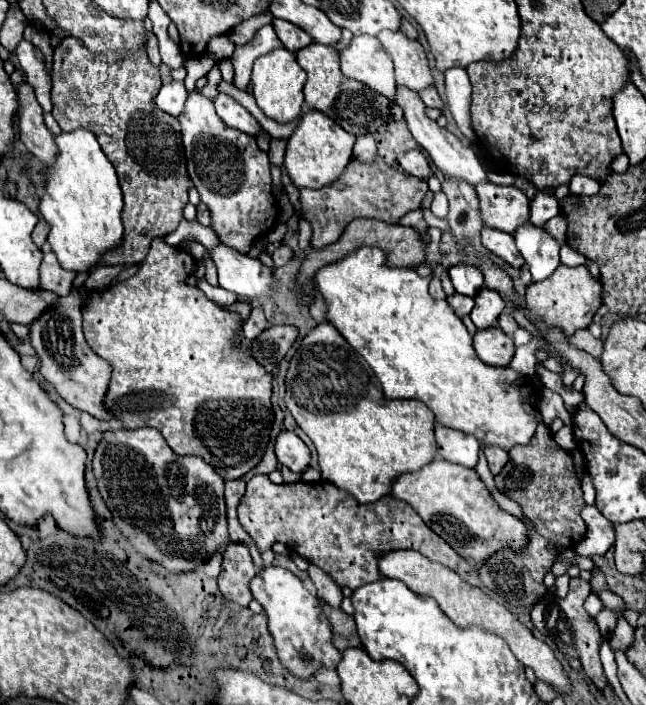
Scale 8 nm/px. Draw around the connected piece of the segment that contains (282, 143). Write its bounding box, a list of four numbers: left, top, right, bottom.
[268,139,287,167]

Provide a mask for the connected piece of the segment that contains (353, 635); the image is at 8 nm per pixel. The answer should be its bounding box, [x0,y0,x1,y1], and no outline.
[321,602,361,652]

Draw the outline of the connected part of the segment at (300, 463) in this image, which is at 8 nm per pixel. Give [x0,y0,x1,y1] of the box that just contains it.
[275,432,311,472]

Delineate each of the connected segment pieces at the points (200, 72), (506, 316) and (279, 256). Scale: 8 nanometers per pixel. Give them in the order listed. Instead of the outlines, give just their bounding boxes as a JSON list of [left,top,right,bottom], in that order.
[[185,54,215,92],[499,312,519,336],[271,244,293,268]]

